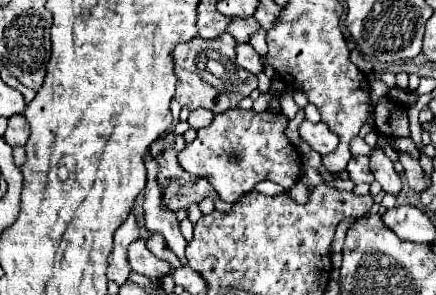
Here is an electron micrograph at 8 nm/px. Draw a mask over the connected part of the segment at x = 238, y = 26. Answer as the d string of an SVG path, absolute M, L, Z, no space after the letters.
M248 17L248 19L232 19L230 27L228 27L228 33L236 37L238 43L248 43L250 37L260 29L258 21L254 21L254 17Z

